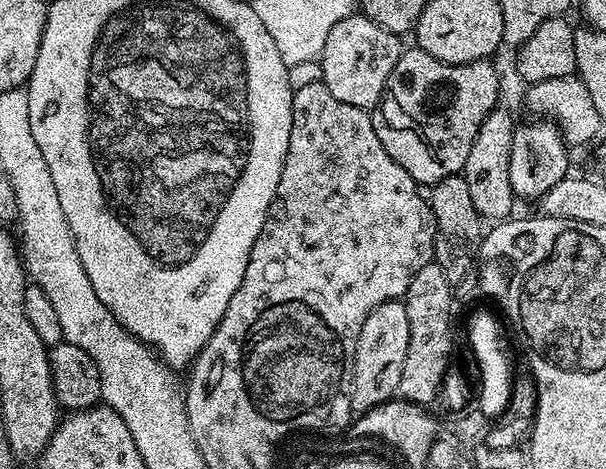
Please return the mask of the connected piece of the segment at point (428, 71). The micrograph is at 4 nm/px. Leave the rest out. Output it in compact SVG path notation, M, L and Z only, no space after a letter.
M420 48L412 49L402 49L399 60L387 80L381 101L377 103L372 111L373 127L375 128L375 136L379 136L379 144L383 144L383 148L387 148L387 156L391 156L391 160L395 160L395 164L399 164L399 168L403 168L403 172L407 172L407 176L414 178L422 187L431 188L436 182L442 182L444 178L450 178L451 175L461 174L464 171L467 164L467 156L471 156L471 144L475 144L475 136L479 136L479 126L483 124L483 120L487 120L487 116L493 110L498 109L499 102L497 102L497 97L501 94L501 78L497 75L496 68L492 66L494 63L489 60L468 62L467 64L456 66L431 56L426 50Z

